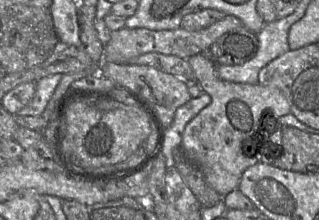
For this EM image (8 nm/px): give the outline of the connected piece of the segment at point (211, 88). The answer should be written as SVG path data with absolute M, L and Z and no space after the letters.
M202 53L187 58L197 83L201 89L211 97L211 102L203 108L184 128L181 147L185 155L202 171L206 182L222 197L238 189L244 171L258 162L258 154L247 153L247 150L259 152L272 134L267 133L267 127L279 123L279 118L291 112L290 105L284 94L275 87L264 86L259 83L235 83L225 81L217 75L217 65Z

